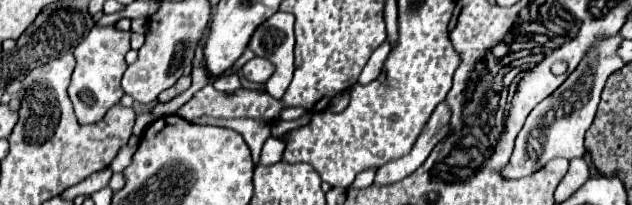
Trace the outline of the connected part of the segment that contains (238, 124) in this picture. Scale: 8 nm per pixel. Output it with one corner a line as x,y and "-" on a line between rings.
200,119
194,123
212,123
212,125
224,125
224,127
232,127
234,131
238,131
244,141
248,143
252,157
258,165
258,157
260,157
260,149
264,145
264,141
270,137
270,125
262,123
262,121
254,121
254,119
232,119
232,121
216,121
216,119

